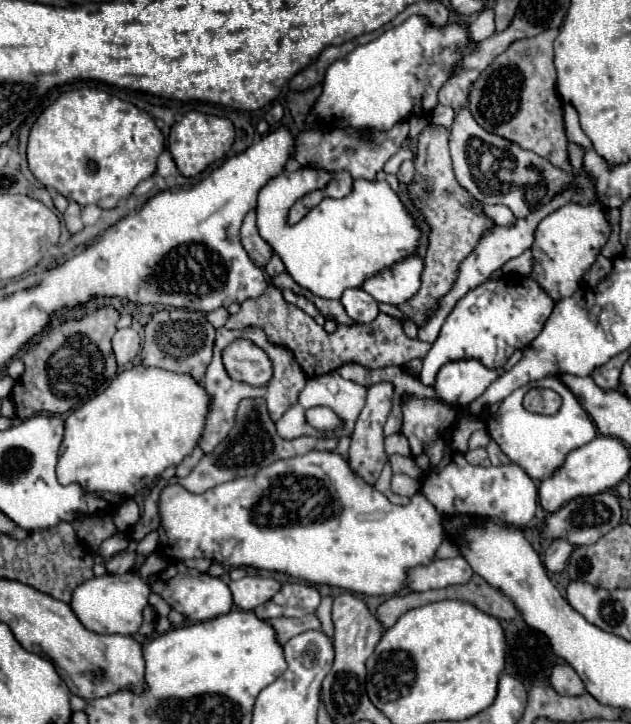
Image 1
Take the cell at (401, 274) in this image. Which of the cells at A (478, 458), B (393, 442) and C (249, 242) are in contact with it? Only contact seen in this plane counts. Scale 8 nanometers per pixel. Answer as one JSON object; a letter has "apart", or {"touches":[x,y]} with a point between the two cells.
{"A":"apart","B":"apart","C":"apart"}

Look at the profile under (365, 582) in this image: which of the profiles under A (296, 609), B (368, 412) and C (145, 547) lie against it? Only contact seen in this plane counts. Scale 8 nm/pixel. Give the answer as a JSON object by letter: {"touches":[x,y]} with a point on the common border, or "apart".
{"A":{"touches":[303,581]},"B":{"touches":[357,474]},"C":{"touches":[158,540]}}

